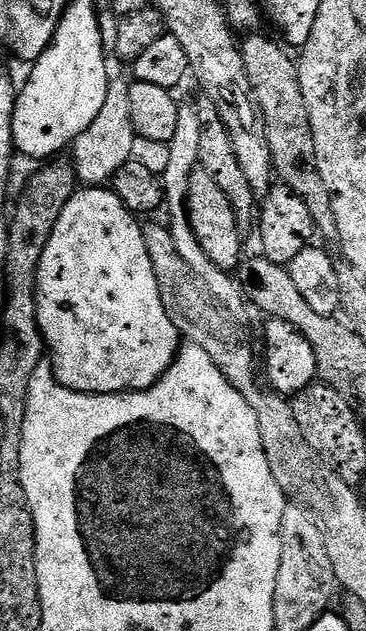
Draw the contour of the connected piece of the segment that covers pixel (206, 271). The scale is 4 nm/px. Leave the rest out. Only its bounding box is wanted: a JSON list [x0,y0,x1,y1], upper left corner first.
[160,105,240,304]

